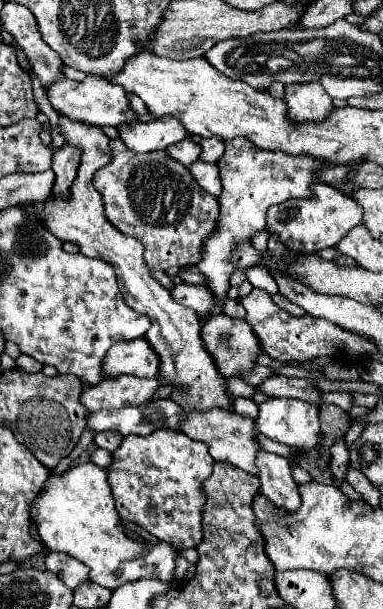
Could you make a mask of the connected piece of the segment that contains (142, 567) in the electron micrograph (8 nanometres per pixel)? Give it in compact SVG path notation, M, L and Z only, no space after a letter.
M92 462L78 464L58 476L48 476L44 488L30 504L30 520L48 550L64 552L86 564L92 582L98 586L116 590L118 586L140 578L174 580L174 558L178 550L168 542L148 542L144 546L124 534L120 516L112 504L106 470Z

